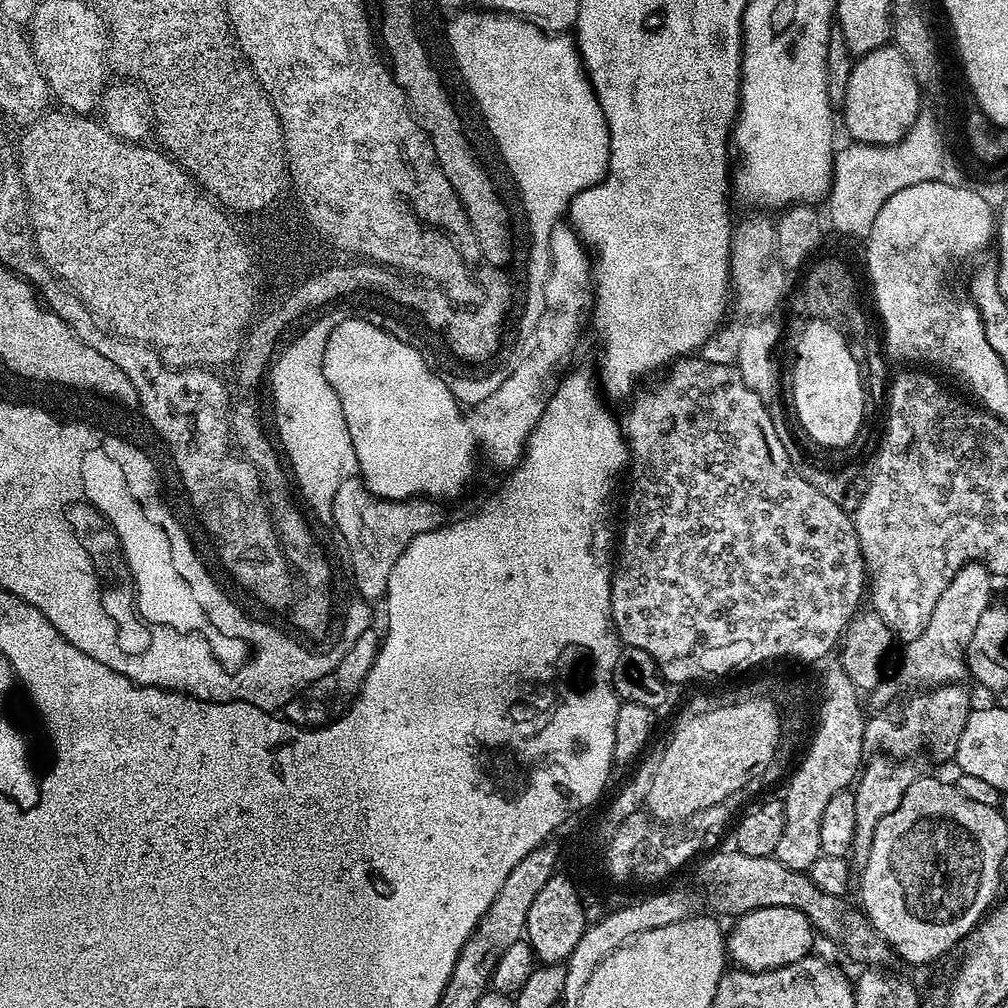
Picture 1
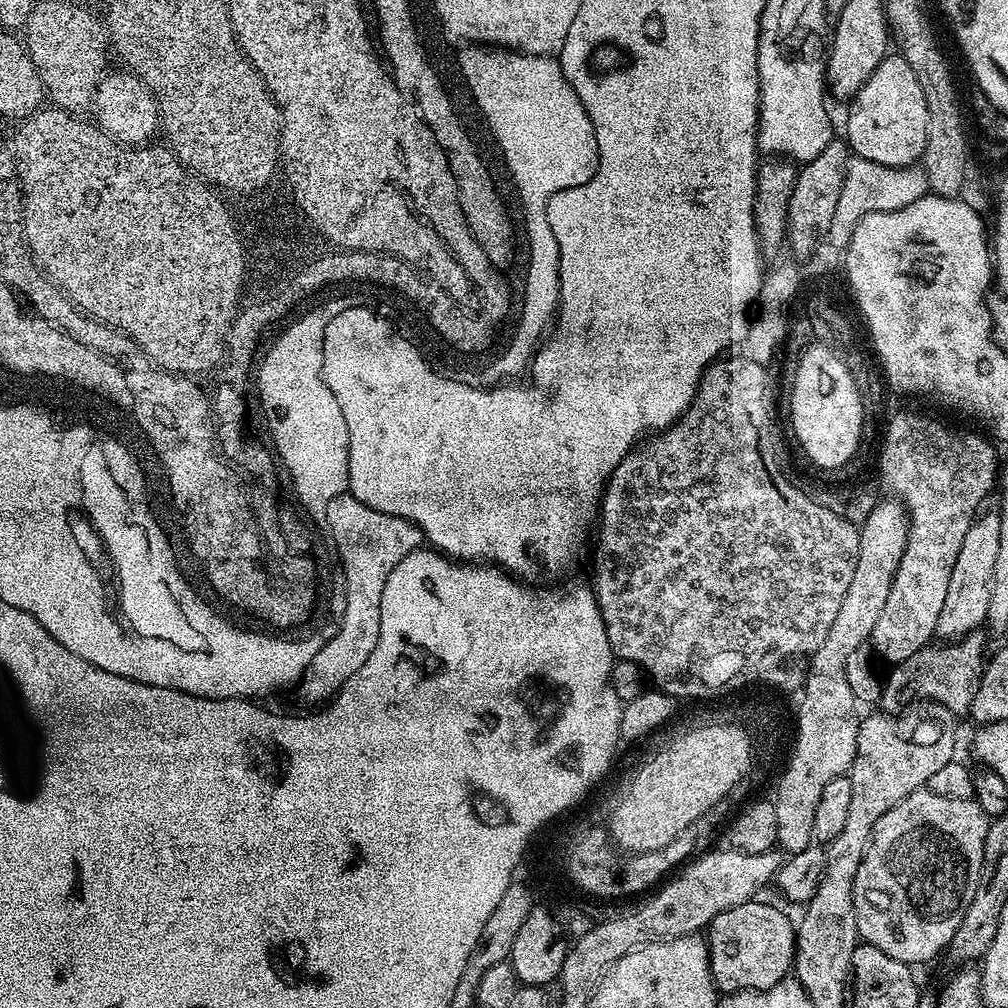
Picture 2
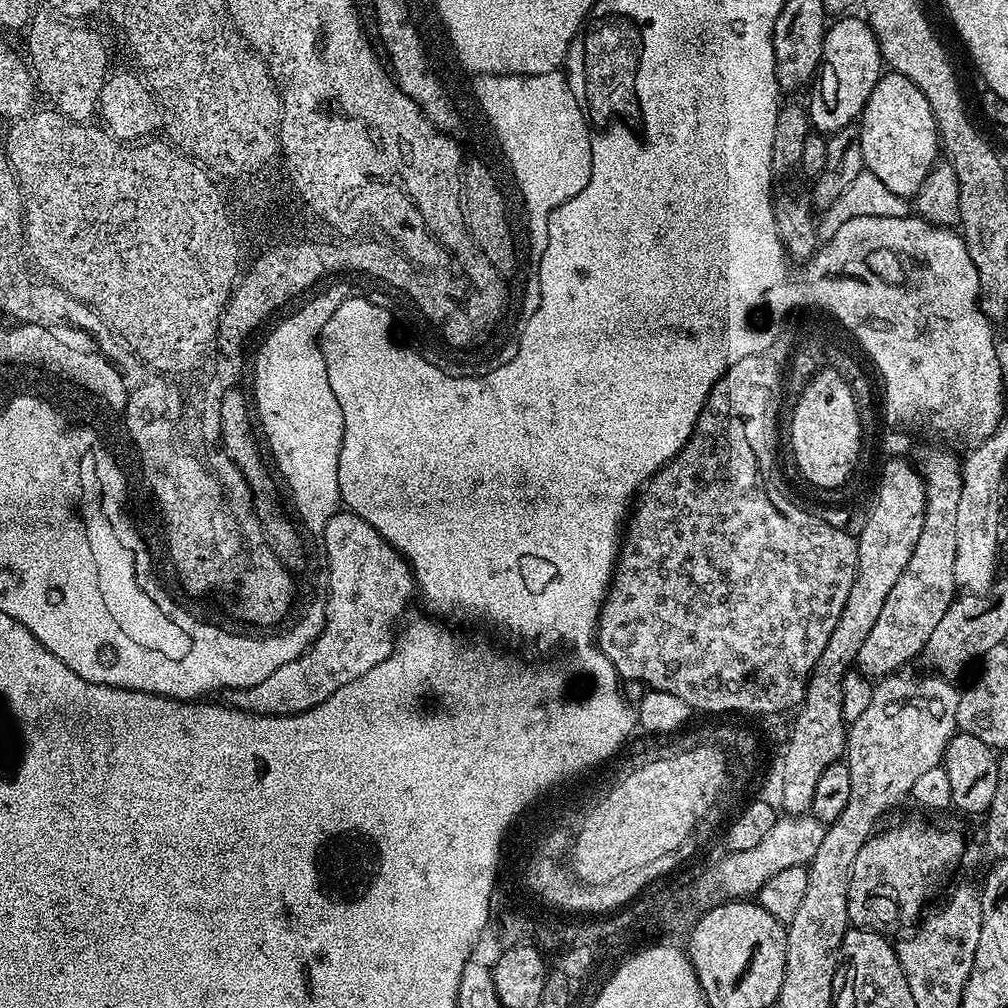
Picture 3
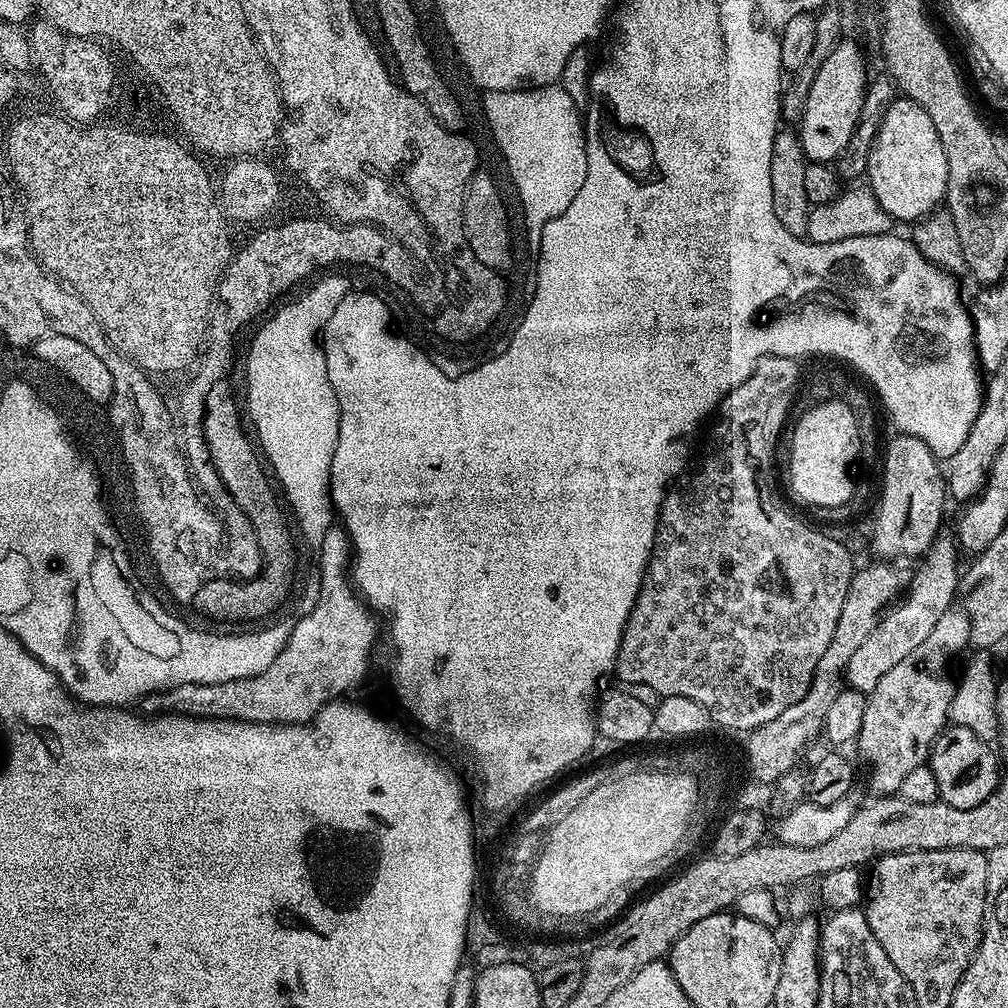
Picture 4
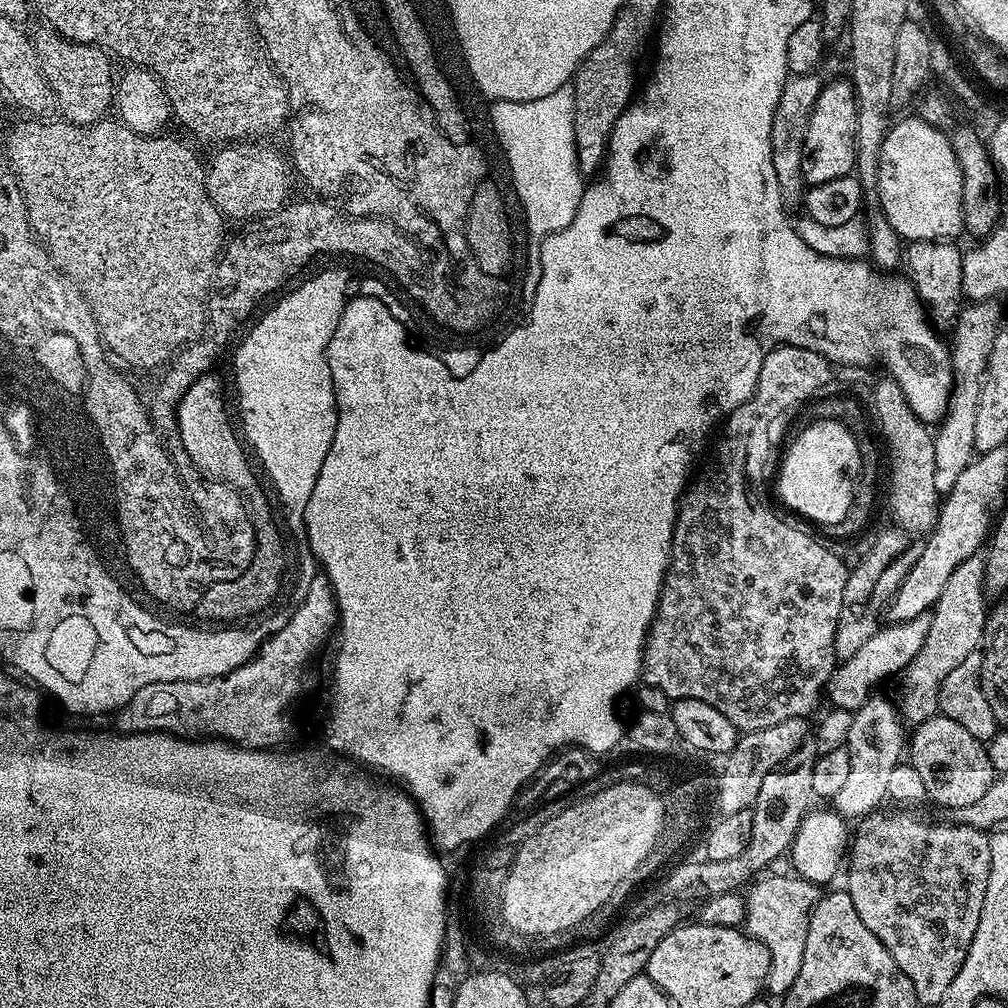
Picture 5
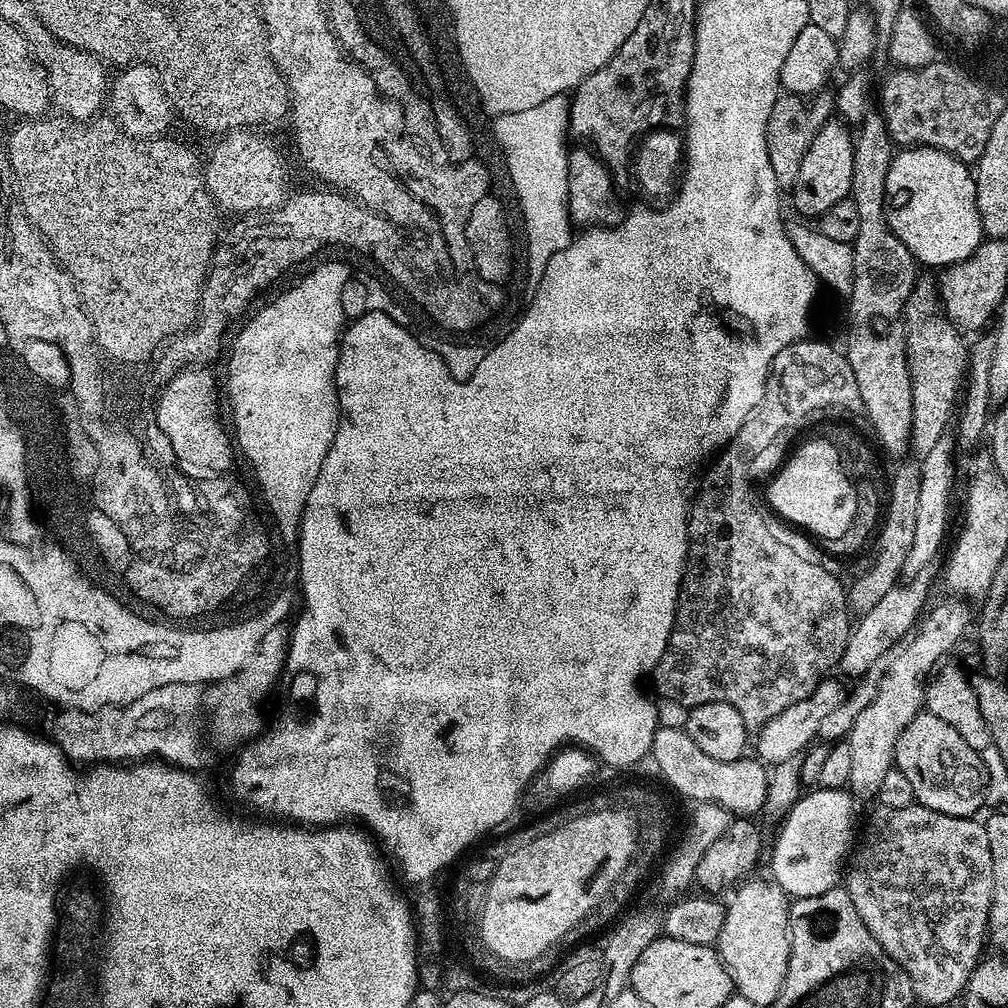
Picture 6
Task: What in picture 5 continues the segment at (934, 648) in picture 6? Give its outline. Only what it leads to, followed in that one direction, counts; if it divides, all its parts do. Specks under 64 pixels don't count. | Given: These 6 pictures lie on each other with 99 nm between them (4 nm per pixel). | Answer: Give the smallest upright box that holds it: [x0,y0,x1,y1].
[830,694,906,822]

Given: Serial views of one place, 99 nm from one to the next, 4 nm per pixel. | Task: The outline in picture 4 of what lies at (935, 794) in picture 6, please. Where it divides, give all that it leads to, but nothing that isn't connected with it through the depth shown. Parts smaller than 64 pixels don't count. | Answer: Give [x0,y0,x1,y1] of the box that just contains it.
[926,727,1002,810]

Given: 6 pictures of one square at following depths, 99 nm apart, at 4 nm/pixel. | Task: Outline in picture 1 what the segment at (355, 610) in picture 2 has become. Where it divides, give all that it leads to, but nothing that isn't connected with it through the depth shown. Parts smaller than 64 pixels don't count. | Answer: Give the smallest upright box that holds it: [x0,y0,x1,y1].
[332,475,446,601]

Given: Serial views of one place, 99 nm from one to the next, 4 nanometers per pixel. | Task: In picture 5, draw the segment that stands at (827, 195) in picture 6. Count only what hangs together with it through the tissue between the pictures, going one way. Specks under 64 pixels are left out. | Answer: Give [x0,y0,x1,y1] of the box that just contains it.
[802,79,856,185]

